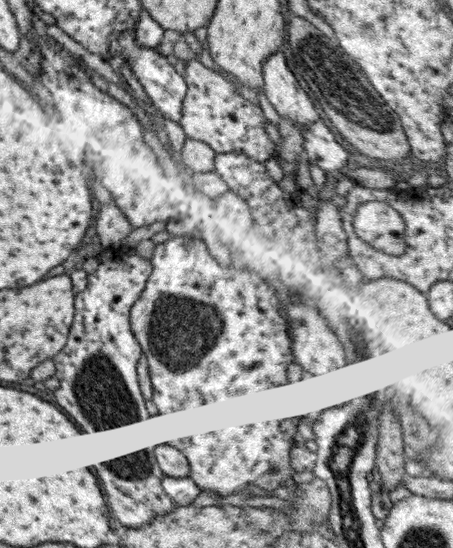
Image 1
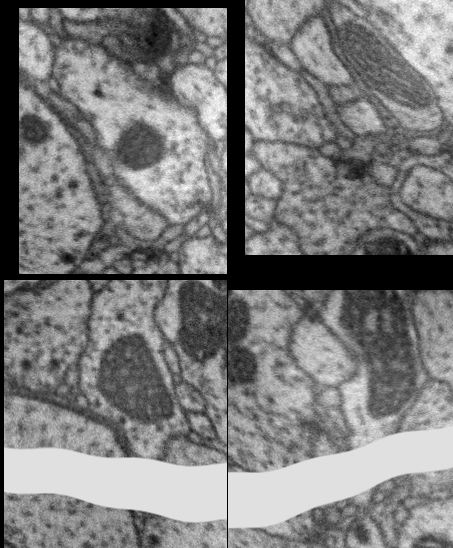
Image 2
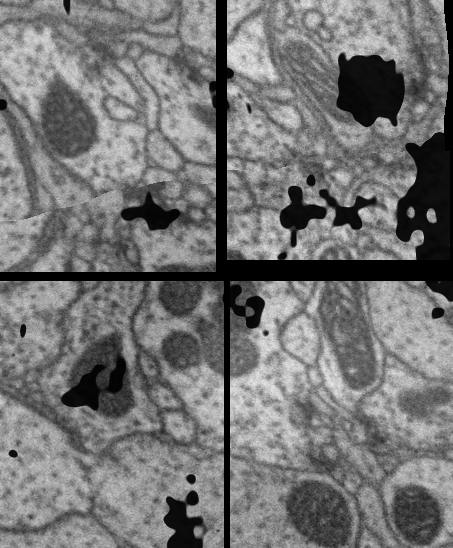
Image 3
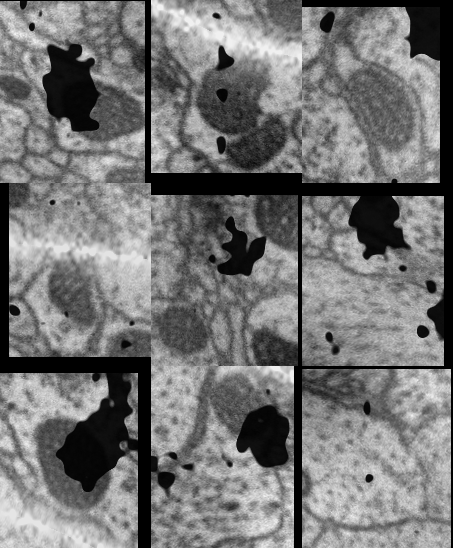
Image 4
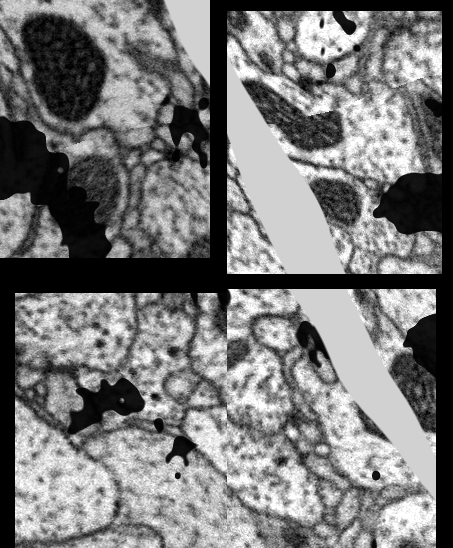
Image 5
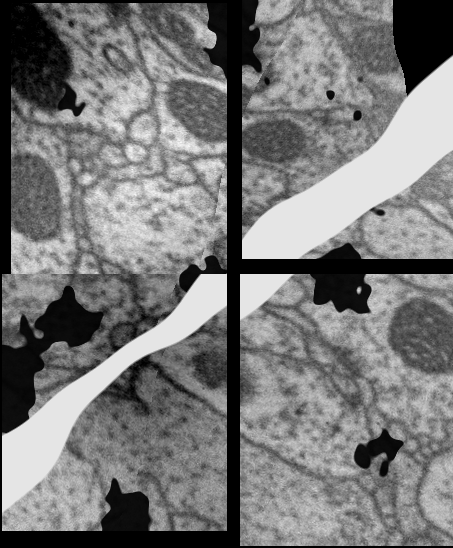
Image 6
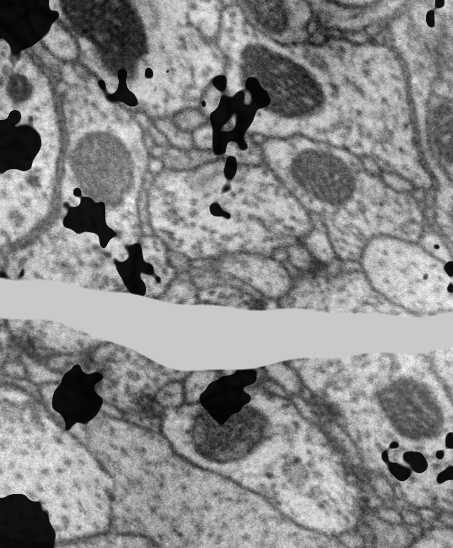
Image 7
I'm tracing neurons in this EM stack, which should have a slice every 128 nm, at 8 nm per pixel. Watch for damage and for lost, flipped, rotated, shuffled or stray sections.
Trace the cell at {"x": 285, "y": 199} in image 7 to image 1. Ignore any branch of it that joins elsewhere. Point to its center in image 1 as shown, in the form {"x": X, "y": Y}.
{"x": 213, "y": 344}

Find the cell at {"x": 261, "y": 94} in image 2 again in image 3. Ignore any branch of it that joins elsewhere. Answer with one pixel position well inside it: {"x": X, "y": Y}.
{"x": 203, "y": 123}

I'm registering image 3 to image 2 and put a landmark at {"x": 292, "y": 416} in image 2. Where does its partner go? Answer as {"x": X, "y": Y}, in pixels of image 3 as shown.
{"x": 279, "y": 396}

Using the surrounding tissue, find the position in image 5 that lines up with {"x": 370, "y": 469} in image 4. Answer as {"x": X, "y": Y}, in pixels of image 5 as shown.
{"x": 51, "y": 480}

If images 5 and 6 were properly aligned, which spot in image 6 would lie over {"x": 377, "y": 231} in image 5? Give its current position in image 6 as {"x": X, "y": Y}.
{"x": 325, "y": 158}

